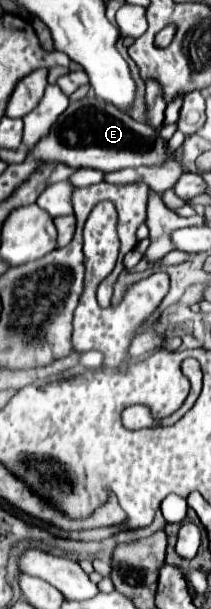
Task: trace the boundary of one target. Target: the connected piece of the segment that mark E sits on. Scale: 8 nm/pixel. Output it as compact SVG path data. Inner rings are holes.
M84 97L70 103L58 117L56 125L52 125L50 133L30 149L30 155L36 161L60 161L76 169L98 169L102 173L112 173L126 167L162 165L162 161L170 159L168 141L162 139L160 131L146 123L134 121L128 113L120 113L120 109L98 101L96 97Z

